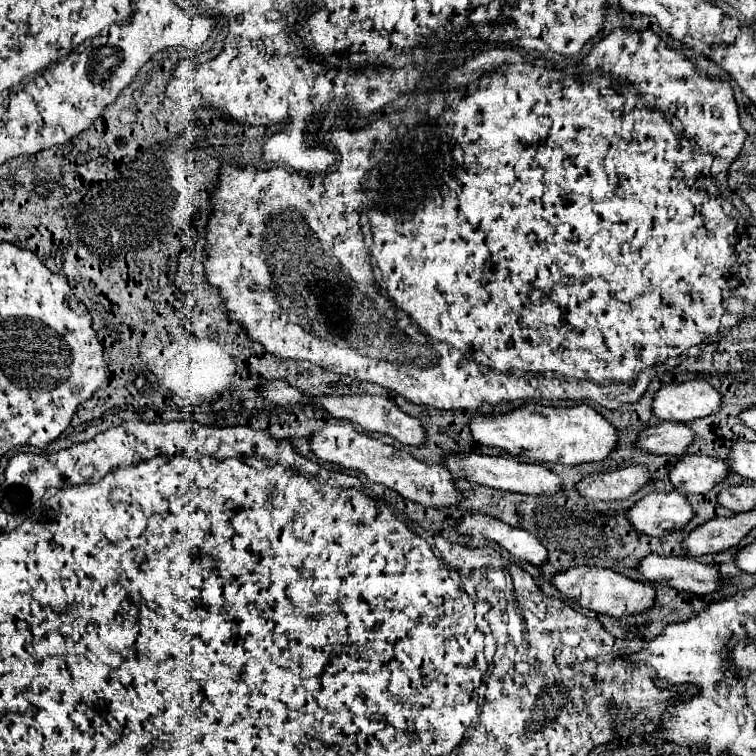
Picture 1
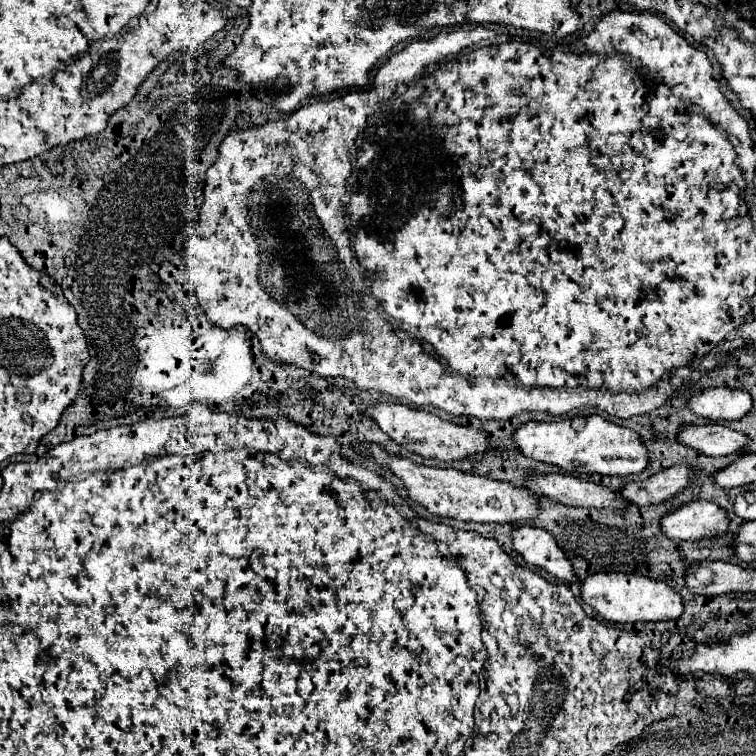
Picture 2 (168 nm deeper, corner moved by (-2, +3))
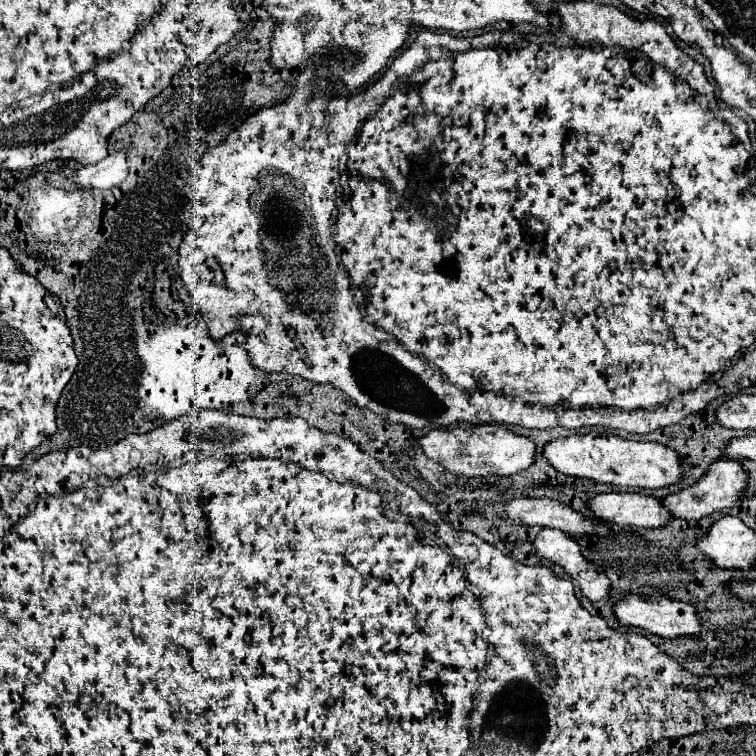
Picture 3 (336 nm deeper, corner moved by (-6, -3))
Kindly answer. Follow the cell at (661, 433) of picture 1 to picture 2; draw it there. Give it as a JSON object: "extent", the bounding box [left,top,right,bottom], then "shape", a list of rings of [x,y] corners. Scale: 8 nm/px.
{"extent":[680,423,750,457],"shape":[[[720,423],[700,425],[700,427],[682,427],[680,441],[698,453],[710,457],[722,457],[732,453],[746,453],[750,445],[750,437],[742,431],[732,431]]]}

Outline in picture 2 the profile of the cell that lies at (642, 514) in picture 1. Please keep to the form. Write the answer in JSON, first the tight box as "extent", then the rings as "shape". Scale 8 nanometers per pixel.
{"extent":[662,501,728,541],"shape":[[[692,501],[662,519],[662,531],[674,541],[716,539],[728,531],[728,513],[710,501]]]}

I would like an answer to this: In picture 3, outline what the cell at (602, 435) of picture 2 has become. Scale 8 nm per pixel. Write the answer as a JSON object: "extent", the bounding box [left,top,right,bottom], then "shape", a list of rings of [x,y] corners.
{"extent":[542,435,682,489],"shape":[[[570,435],[558,437],[544,445],[542,457],[560,473],[586,477],[596,483],[610,483],[618,487],[646,487],[660,489],[672,485],[682,475],[680,457],[670,447],[650,441],[632,441],[618,435]]]}

